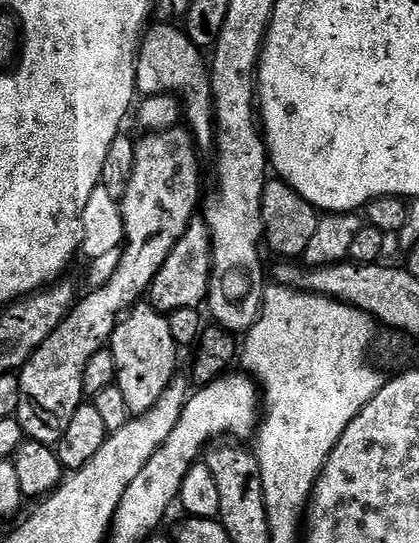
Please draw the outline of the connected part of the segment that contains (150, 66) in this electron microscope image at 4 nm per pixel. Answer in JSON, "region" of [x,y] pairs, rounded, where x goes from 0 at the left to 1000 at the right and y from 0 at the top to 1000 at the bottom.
{"region":[[[370,44],[341,61],[334,94],[325,98],[325,168],[344,180],[439,169],[437,227],[470,274],[504,274],[516,254],[516,204],[506,201],[506,142],[489,98],[470,88],[437,50]]]}

